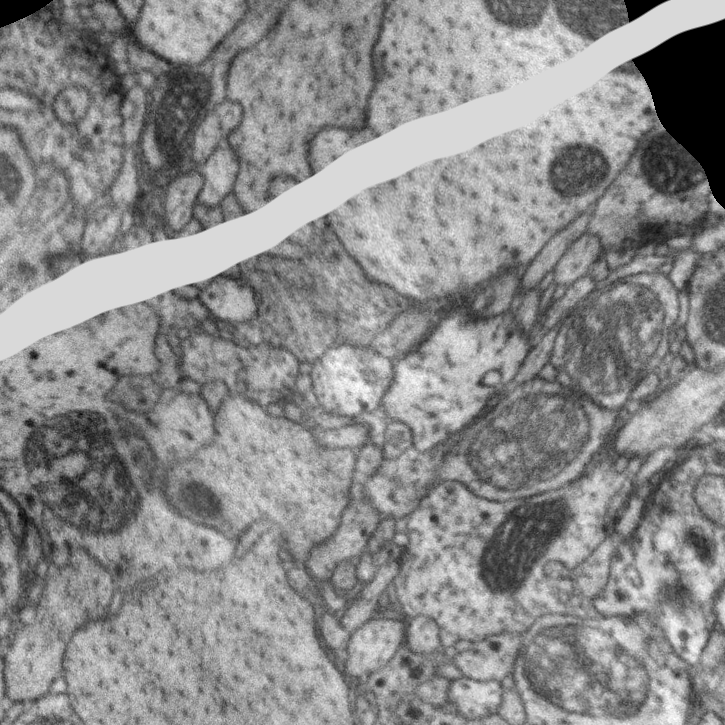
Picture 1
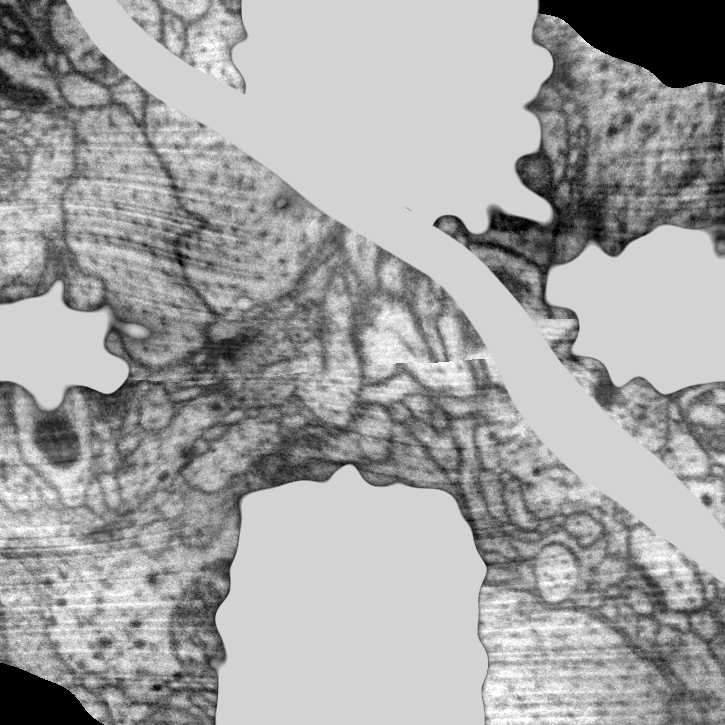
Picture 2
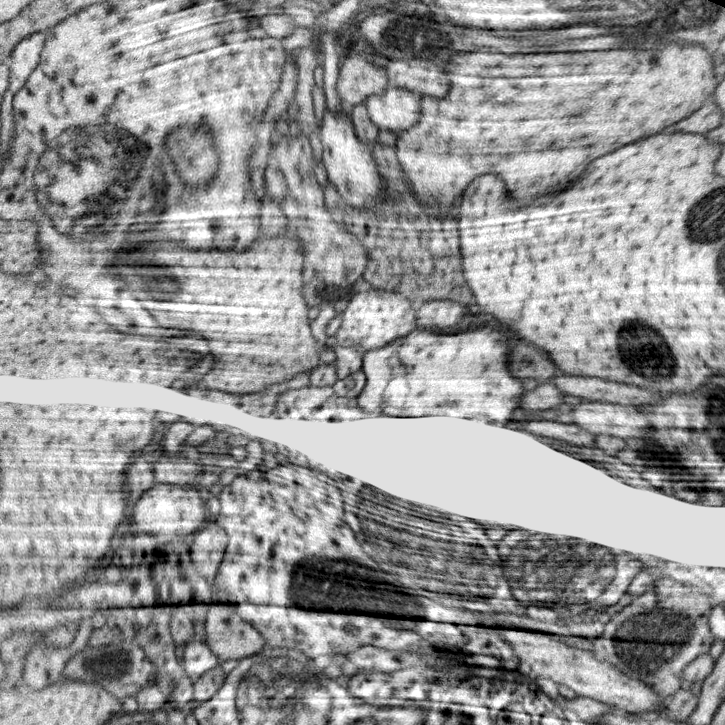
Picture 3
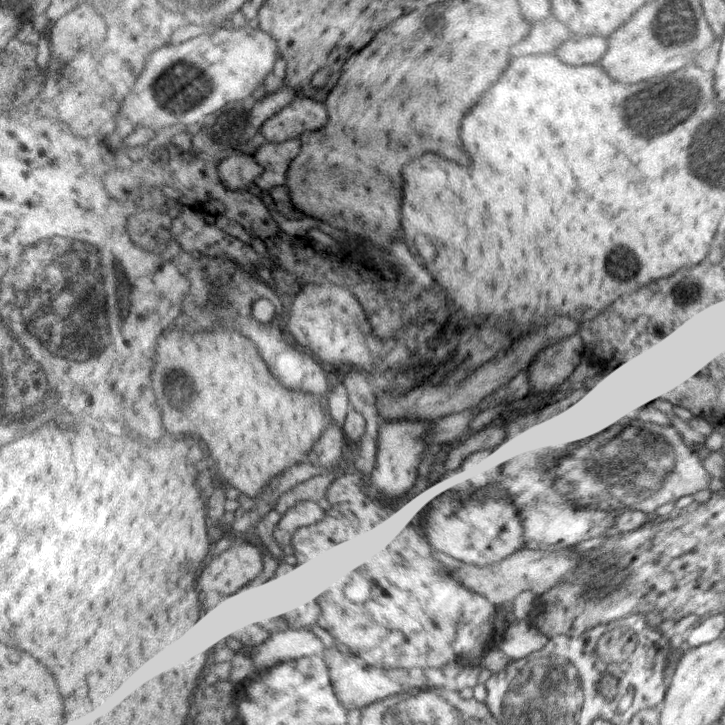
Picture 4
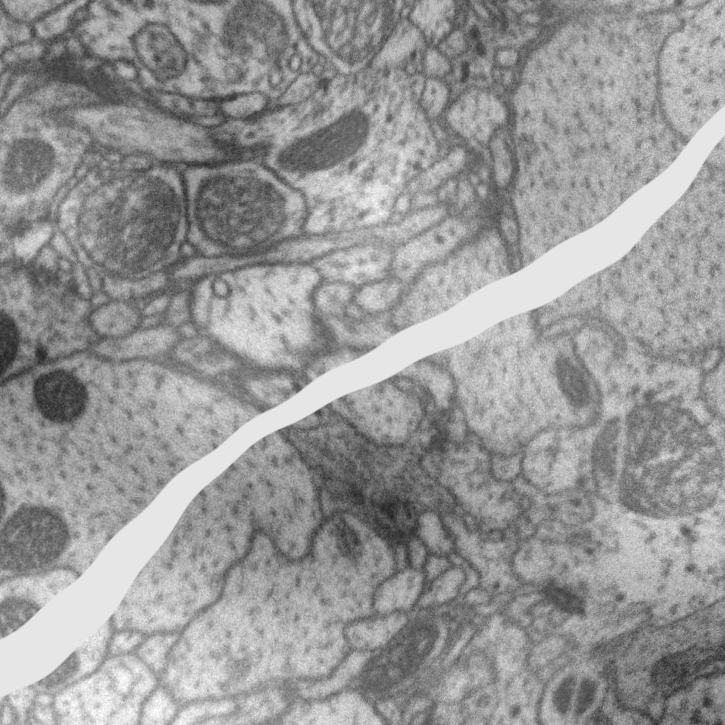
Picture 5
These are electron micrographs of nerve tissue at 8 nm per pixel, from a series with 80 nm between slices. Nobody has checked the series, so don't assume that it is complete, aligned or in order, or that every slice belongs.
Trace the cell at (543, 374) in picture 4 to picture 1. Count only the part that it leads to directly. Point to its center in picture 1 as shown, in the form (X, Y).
(579, 260)

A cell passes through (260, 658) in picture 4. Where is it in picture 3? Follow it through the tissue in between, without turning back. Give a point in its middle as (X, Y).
(303, 571)

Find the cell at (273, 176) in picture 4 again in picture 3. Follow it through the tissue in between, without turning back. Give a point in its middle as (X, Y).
(399, 109)

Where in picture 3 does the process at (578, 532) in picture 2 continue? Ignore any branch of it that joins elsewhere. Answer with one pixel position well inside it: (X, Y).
(209, 552)

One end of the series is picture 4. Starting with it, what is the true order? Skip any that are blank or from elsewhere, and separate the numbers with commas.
4, 2, 5, 1, 3

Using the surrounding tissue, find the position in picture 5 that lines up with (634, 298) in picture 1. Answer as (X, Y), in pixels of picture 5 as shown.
(90, 239)

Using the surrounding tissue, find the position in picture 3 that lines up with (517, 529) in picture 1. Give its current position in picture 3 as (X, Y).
(348, 573)

